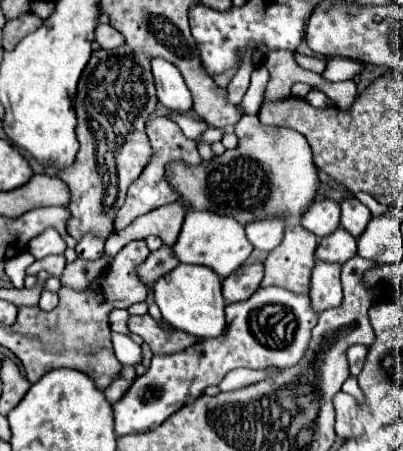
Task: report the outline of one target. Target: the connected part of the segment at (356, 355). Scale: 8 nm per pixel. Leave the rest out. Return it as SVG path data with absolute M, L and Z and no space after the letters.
M354 345L354 347L348 349L348 363L350 363L350 375L352 377L358 377L360 375L360 369L364 365L366 353L368 353L368 349L362 347L362 345Z

